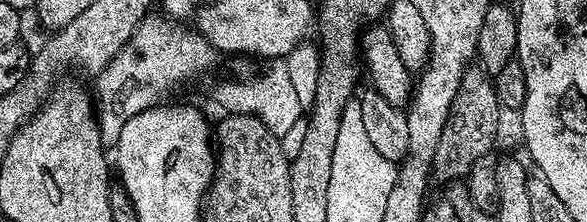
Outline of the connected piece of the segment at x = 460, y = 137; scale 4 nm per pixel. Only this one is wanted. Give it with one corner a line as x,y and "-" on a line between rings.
481,65
467,66
460,88
456,88
456,100
452,100
444,132
440,135
440,145
436,147
432,174
437,181
439,178
442,184
457,183
469,175
477,162
483,161
486,155
482,154
488,153
498,138
498,112
500,105
491,75

